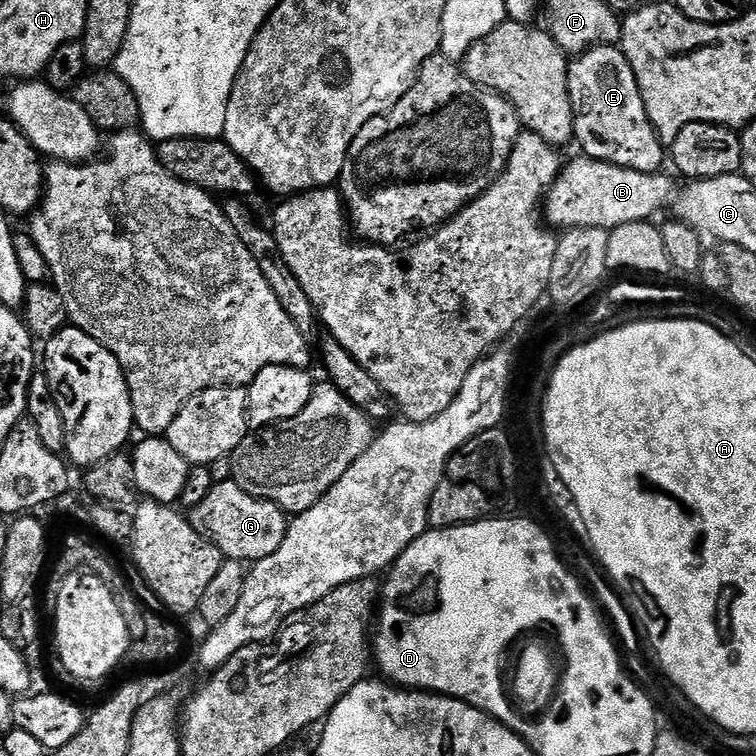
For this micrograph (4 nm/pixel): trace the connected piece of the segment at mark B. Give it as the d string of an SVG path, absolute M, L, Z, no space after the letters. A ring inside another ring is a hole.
M583 154L577 155L577 160L572 160L561 167L556 176L556 182L542 201L542 216L553 229L567 230L569 228L607 228L609 230L627 223L642 223L651 221L655 212L660 212L664 207L673 203L677 195L677 185L672 185L672 180L665 174L655 172L639 172L622 166L607 164L601 160L592 160Z

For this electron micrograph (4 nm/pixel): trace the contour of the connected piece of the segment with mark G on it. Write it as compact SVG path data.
M230 478L213 483L210 494L190 510L192 528L220 552L221 557L241 562L255 562L274 554L286 538L289 517L269 500L254 498Z

